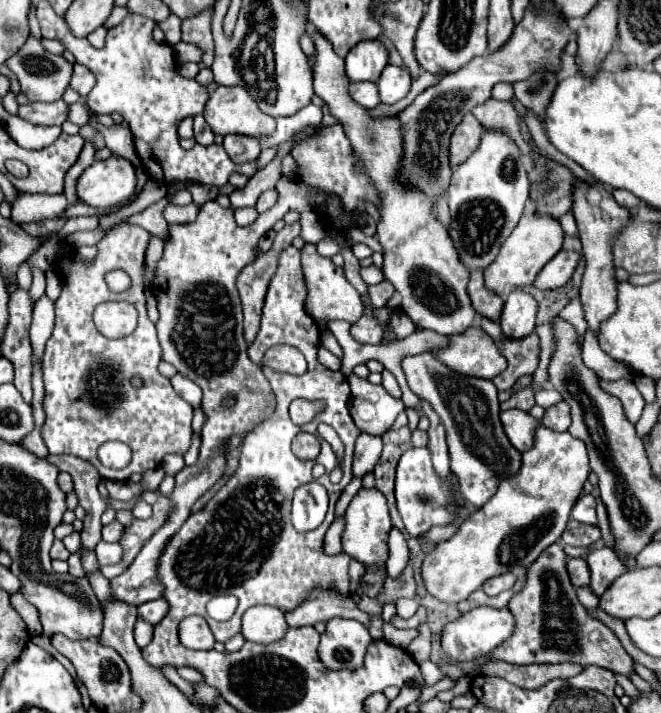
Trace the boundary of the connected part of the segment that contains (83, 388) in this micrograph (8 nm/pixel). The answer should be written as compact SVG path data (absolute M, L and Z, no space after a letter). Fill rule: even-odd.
M120 224L118 230L110 230L100 242L98 242L98 256L92 264L73 264L70 260L72 247L69 246L69 256L62 258L58 264L66 272L64 274L64 288L60 298L56 300L56 322L54 322L54 332L46 344L44 360L42 360L42 372L44 372L44 412L46 412L46 422L42 428L44 442L48 446L50 454L72 454L78 456L86 462L90 462L102 478L108 480L128 480L132 472L146 472L152 468L158 468L162 464L162 458L166 454L180 454L184 456L188 446L192 444L192 412L194 408L184 402L172 388L170 380L158 372L158 362L160 362L160 344L156 338L156 328L148 318L146 312L146 296L144 296L144 270L146 270L146 248L150 242L150 232L144 230L142 226L130 226L130 224ZM122 268L126 274L132 278L130 290L122 294L114 294L108 290L104 282L104 274L108 270ZM106 300L126 300L132 302L138 310L138 326L134 334L124 336L124 338L106 338L100 334L92 322L92 312L96 304L106 302ZM132 378L140 378L142 386L136 388L132 384ZM118 440L130 446L132 450L132 462L124 470L112 470L104 468L102 462L98 460L96 452L100 444Z

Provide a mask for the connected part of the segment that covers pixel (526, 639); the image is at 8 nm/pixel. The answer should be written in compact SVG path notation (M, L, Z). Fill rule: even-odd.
M560 544L548 546L540 558L528 568L526 586L514 594L508 602L508 610L514 616L514 632L502 642L492 658L510 664L562 664L574 662L580 666L600 666L614 674L634 674L634 660L624 650L616 634L586 614L586 608L578 602L576 590L566 572L566 554Z

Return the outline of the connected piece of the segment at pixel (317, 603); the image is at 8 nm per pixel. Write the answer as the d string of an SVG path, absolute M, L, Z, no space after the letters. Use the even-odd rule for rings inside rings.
M316 590L308 602L298 606L292 612L286 612L286 620L292 628L314 626L316 622L328 622L334 618L354 618L368 626L370 616L362 612L352 598L342 598L332 590Z

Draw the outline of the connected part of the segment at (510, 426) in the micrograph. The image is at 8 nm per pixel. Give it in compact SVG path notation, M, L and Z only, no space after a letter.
M522 410L500 412L500 420L504 424L506 436L520 452L524 452L524 450L528 450L528 446L532 446L536 426L542 426L542 422L538 418L530 416L528 412L522 412Z

